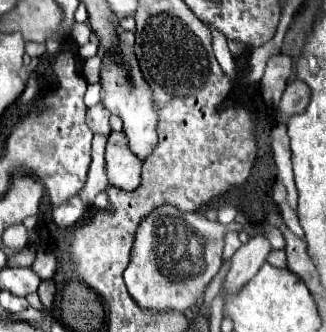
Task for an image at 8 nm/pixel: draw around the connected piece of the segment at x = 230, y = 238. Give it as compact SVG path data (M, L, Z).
M229 232L225 236L225 252L223 252L223 258L231 258L237 252L239 246L241 246L241 242L237 238L237 232Z

